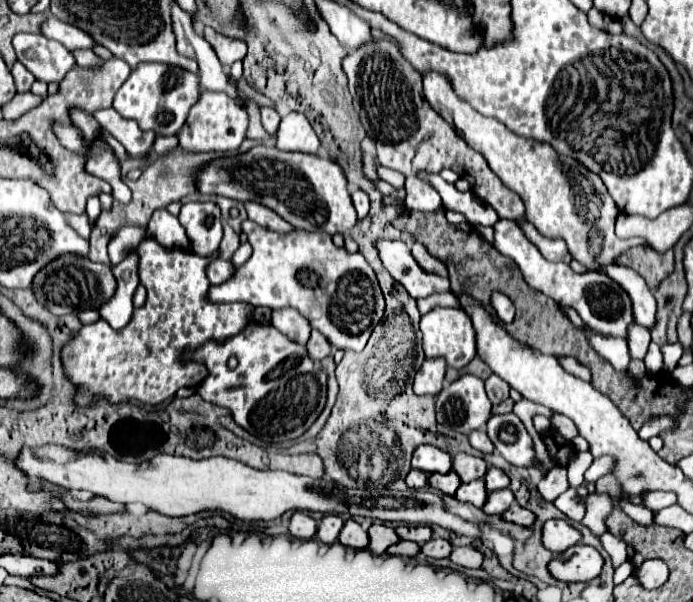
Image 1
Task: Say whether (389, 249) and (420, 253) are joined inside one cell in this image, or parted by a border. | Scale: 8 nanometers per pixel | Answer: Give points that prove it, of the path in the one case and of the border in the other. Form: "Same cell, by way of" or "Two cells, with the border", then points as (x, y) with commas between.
Two cells, with the border (411, 249), (412, 256), (420, 265), (420, 268), (423, 268), (425, 271), (428, 271), (429, 273), (434, 273), (438, 276), (449, 278)

